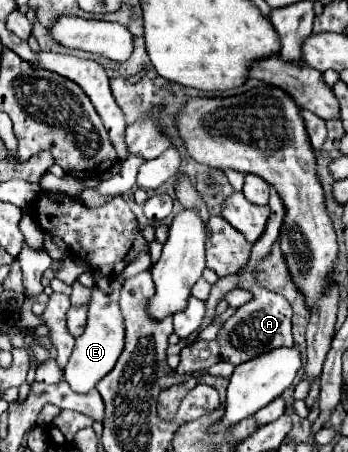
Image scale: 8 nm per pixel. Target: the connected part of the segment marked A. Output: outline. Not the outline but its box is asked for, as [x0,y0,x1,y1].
[175,189,293,375]

